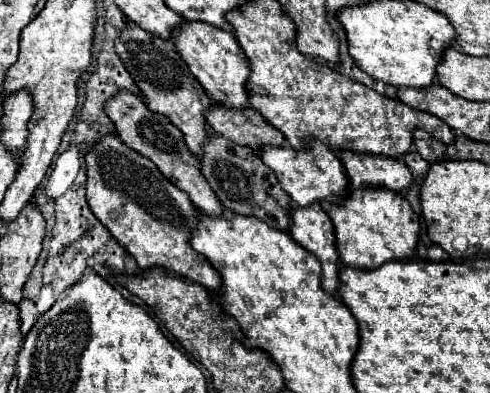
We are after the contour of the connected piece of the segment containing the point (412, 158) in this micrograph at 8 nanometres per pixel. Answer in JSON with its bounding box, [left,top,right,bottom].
[403,151,429,177]

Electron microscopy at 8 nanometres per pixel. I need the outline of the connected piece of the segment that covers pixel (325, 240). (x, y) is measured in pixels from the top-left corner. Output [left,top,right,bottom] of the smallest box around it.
[291,203,341,295]

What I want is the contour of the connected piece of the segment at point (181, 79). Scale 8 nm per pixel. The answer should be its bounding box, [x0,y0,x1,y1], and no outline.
[115,21,213,157]

